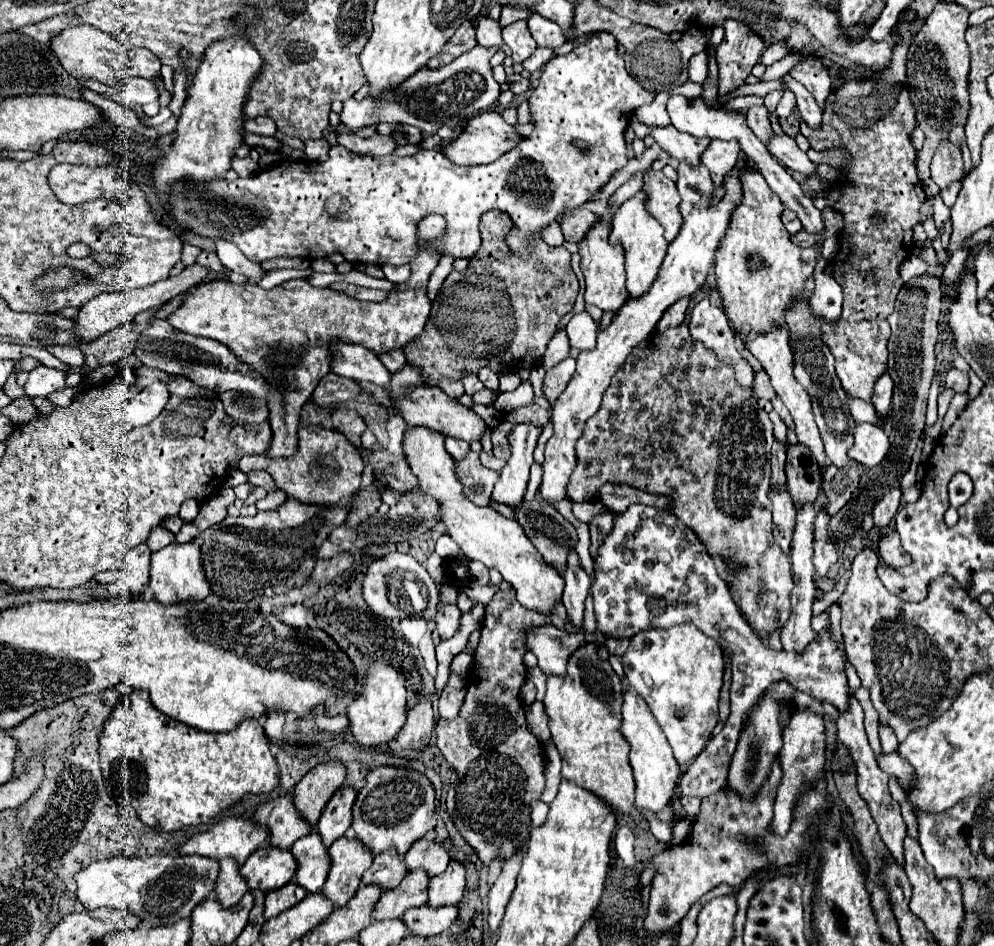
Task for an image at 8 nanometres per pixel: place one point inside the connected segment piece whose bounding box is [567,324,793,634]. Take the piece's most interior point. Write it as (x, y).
(674, 422)

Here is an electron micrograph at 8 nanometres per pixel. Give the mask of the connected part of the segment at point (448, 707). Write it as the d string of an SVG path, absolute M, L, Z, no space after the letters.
M453 670L449 674L451 674L451 678L449 678L447 686L439 694L439 716L441 718L455 718L463 704L463 698L465 698L463 680Z

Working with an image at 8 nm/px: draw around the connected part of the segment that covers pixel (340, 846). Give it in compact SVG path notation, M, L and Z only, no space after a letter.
M341 836L339 840L335 840L335 842L331 844L329 854L331 854L333 864L331 864L331 870L329 870L329 878L327 878L325 886L323 886L323 894L325 894L329 900L333 900L335 908L337 908L337 906L347 904L347 902L353 898L353 894L357 892L357 888L359 888L359 884L361 884L363 872L365 872L365 870L371 866L371 862L373 862L373 852L371 852L371 848L369 848L367 844L363 844L359 838L355 838L355 836Z

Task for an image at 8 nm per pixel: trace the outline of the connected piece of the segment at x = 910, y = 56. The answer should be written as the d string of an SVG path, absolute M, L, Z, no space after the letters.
M939 2L923 20L907 52L907 86L917 112L917 124L925 132L925 144L917 152L915 160L921 180L929 178L929 164L937 144L947 138L955 124L965 124L965 116L969 112L969 48L965 44L969 14L971 12L957 2Z

